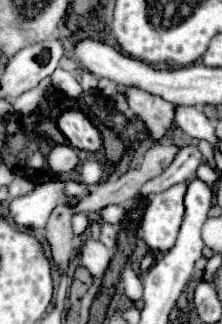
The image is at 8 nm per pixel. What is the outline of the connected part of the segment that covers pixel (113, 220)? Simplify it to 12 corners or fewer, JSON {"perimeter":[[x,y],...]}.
{"perimeter":[[106,206],[100,218],[110,224],[120,224],[126,210],[120,206]]}

